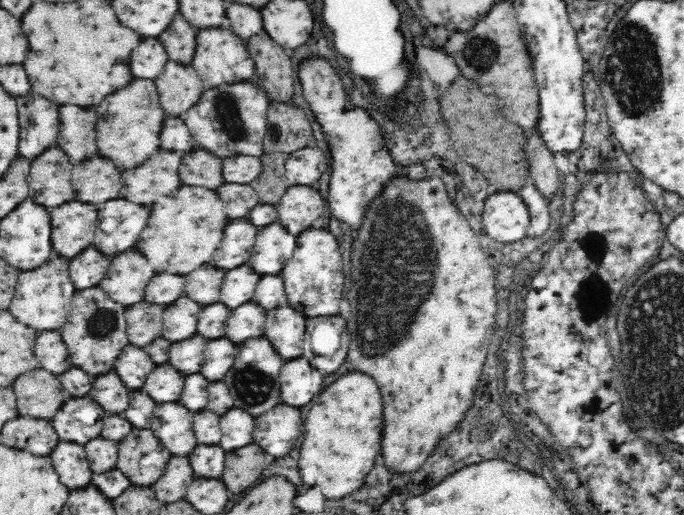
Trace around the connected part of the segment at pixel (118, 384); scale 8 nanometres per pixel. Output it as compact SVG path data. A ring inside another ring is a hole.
M116 374L96 377L90 396L110 414L126 410L130 402L130 390L122 384L122 380Z

